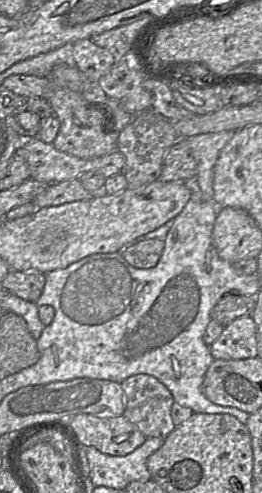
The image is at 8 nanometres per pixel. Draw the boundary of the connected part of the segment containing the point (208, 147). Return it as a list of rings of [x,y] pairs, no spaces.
[[[222,131],[200,134],[188,139],[189,147],[197,163],[193,187],[199,190],[201,198],[205,201],[213,201],[214,167],[220,151],[234,134],[235,131]]]

